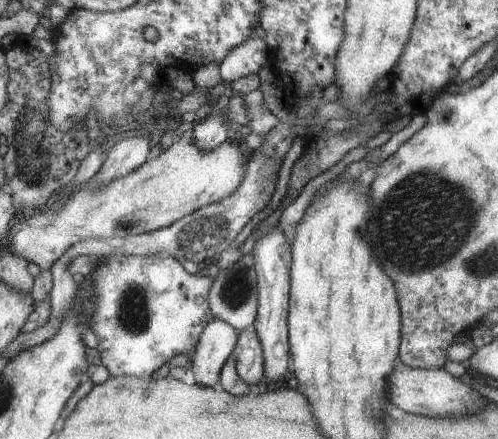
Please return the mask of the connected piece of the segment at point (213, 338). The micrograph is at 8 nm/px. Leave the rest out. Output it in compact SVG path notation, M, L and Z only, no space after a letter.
M214 319L204 328L195 346L194 358L189 362L196 385L219 388L219 374L226 360L233 354L237 333L235 328L220 319Z

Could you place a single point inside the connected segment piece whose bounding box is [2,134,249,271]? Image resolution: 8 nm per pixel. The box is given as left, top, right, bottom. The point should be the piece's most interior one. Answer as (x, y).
(182, 179)

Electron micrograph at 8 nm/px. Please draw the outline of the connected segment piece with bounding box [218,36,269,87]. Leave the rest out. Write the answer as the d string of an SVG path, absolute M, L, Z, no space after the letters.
M256 36L240 46L234 46L218 68L222 82L229 87L234 80L257 74L269 61L269 48L266 41Z

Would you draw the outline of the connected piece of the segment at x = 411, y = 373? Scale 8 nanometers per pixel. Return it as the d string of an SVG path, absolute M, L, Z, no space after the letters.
M398 365L388 376L386 400L400 410L424 416L462 416L468 410L476 412L482 406L482 398L470 384L442 369L411 369Z

